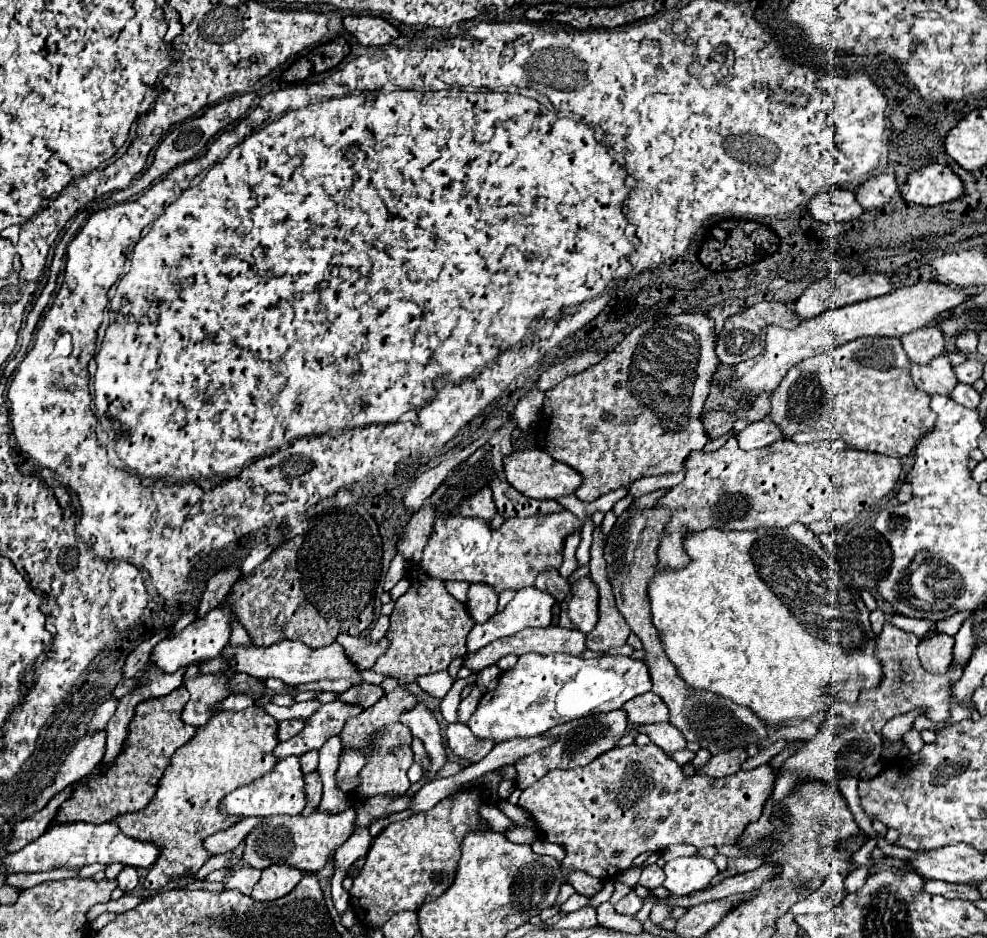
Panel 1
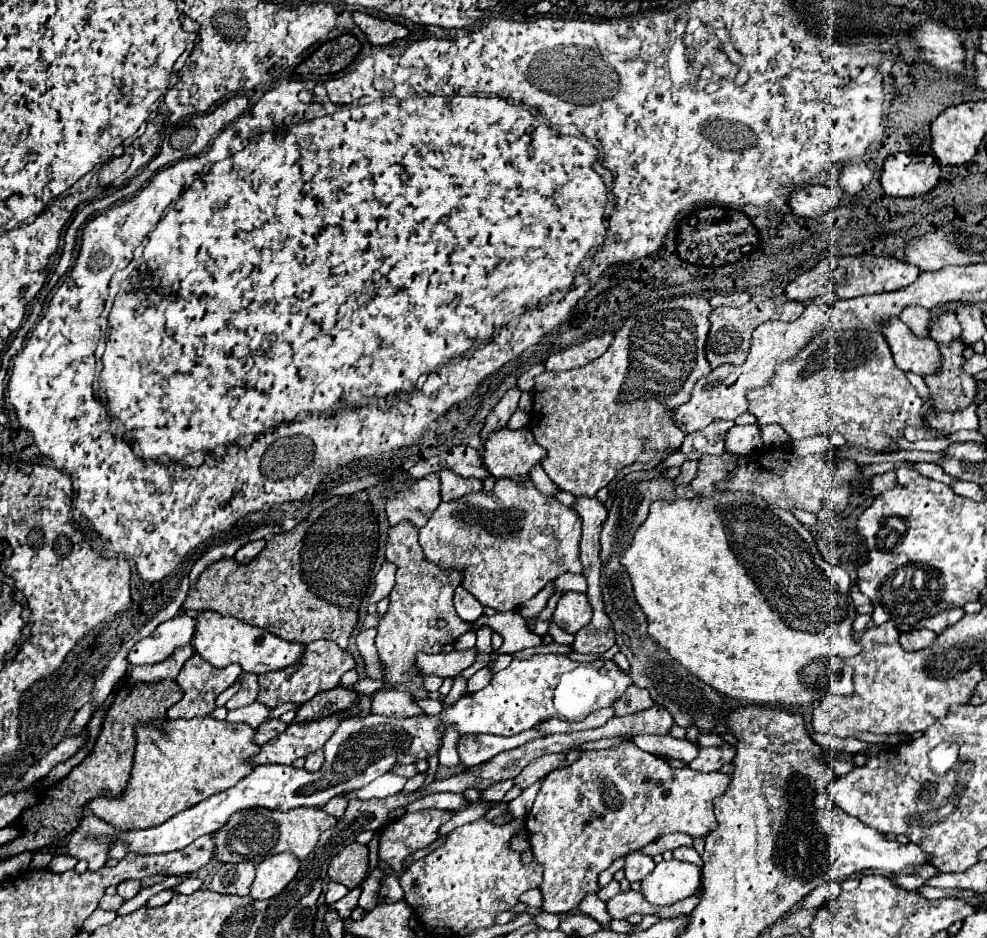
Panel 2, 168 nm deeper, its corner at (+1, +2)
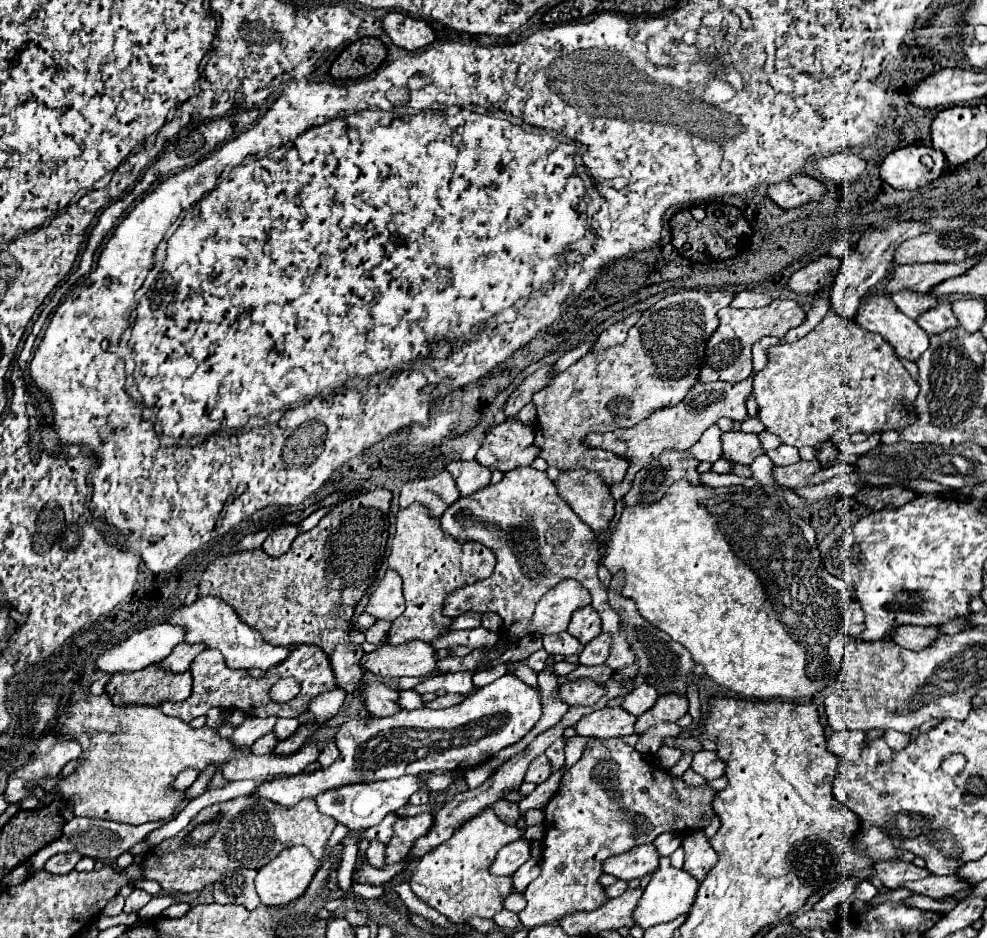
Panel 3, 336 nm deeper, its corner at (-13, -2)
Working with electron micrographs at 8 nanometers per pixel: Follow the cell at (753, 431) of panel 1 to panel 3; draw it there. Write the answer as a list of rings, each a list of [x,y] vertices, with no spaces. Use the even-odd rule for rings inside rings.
[[[728,431],[722,433],[722,457],[726,461],[750,465],[758,455],[764,455],[764,447],[756,433],[744,433],[744,431]]]

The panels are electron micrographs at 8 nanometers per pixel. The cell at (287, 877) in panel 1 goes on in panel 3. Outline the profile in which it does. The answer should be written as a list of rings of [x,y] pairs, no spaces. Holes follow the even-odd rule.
[[[306,847],[284,849],[284,853],[258,871],[256,891],[262,905],[276,907],[298,899],[318,871],[318,865],[320,861]]]

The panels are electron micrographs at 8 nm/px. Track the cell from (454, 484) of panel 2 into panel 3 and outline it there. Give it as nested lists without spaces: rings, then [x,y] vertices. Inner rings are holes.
[[[454,461],[448,463],[446,469],[454,477],[462,497],[476,493],[490,483],[490,469],[480,465],[478,461]]]

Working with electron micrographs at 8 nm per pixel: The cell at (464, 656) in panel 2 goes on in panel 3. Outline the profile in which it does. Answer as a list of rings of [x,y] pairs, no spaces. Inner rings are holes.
[[[410,641],[410,643],[398,645],[398,647],[384,643],[376,651],[366,653],[360,663],[362,663],[362,669],[368,669],[382,677],[422,677],[424,681],[428,681],[428,679],[440,675],[438,667],[436,667],[436,663],[438,663],[436,649],[424,641]]]

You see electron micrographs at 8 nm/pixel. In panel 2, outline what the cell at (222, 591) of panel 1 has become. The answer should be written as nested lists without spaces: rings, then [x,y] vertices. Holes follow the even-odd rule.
[[[260,539],[260,541],[252,541],[252,543],[246,543],[244,547],[240,547],[238,551],[236,551],[236,555],[234,555],[234,559],[238,561],[238,563],[250,563],[262,549],[264,549],[264,545],[266,545],[266,539]]]

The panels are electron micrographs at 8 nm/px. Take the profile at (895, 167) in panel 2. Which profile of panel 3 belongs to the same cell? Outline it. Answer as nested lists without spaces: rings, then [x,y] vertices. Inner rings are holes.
[[[912,145],[912,147],[904,147],[904,149],[890,153],[880,167],[880,177],[898,191],[914,191],[938,179],[944,169],[946,169],[946,159],[942,151],[932,149],[932,147]],[[922,155],[934,157],[936,165],[932,171],[920,163]]]

